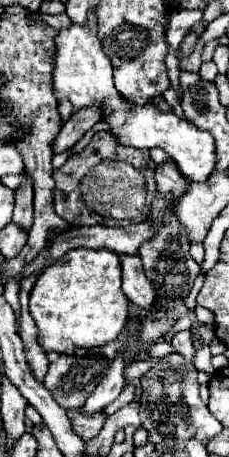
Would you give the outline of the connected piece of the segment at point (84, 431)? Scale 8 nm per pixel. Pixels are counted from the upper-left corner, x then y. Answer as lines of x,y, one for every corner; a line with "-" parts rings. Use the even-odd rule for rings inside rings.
70,409
68,411
68,417
72,421
72,427
74,431
84,439
84,441
90,441
90,437
98,435
98,429
102,429
106,417
102,417
102,413
94,413
90,417
82,417
76,413
76,409

